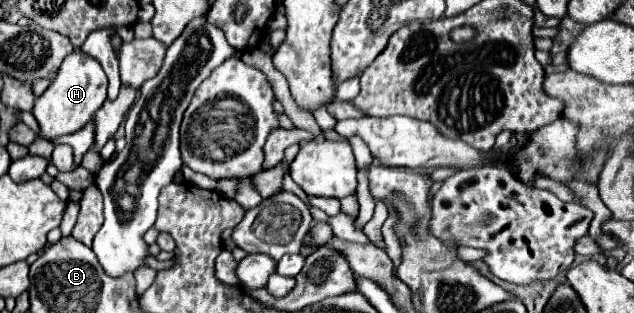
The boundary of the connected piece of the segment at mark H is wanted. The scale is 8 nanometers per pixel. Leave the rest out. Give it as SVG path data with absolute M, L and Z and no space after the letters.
M72 52L68 58L64 58L56 80L46 88L46 92L36 100L32 108L32 114L40 126L38 138L52 142L60 136L82 130L106 100L106 86L108 86L106 74L92 56L84 52Z

